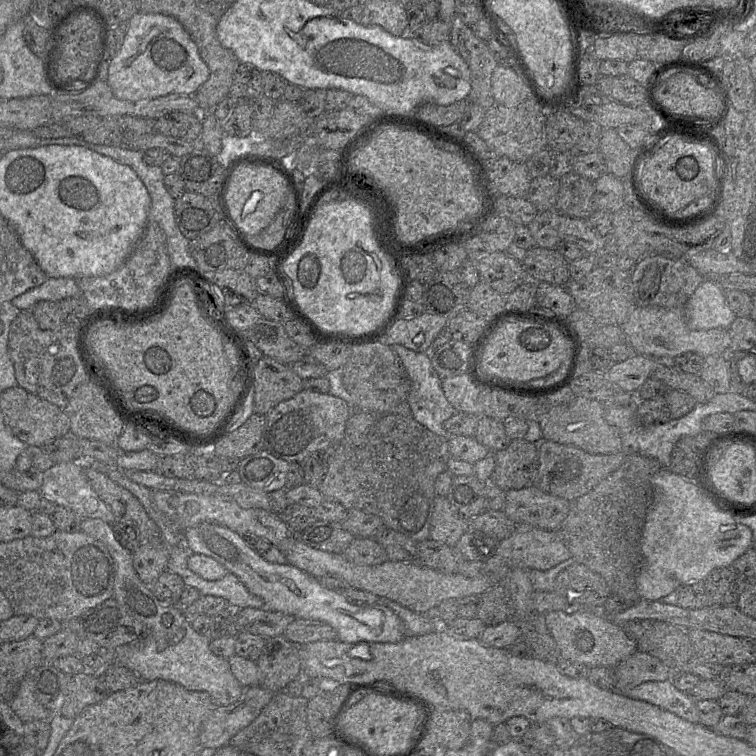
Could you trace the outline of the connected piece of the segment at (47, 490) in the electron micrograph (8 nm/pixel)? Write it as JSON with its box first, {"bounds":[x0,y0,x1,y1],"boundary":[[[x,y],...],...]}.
{"bounds":[39,461,116,524],"boundary":[[[81,461],[55,463],[44,471],[39,492],[42,497],[72,509],[82,518],[99,518],[116,524],[112,511],[91,486]]]}

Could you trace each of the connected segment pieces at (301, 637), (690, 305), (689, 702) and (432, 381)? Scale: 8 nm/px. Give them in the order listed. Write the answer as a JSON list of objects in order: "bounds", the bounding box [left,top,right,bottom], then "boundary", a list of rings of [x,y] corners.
[{"bounds":[283,619,338,645],"boundary":[[[295,619],[283,632],[283,637],[295,645],[316,641],[338,640],[336,631],[321,621]]]},{"bounds":[684,278,737,330],"boundary":[[[705,278],[684,305],[687,326],[692,330],[726,328],[737,317],[729,307],[725,291],[711,278]]]},{"bounds":[627,679,700,723],"boundary":[[[670,679],[644,682],[627,694],[631,699],[646,701],[692,723],[700,723],[697,701],[677,689]]]},{"bounds":[390,344,457,439],"boundary":[[[399,344],[390,345],[390,347],[401,360],[410,378],[410,390],[408,392],[407,402],[411,409],[412,418],[433,433],[449,439],[450,436],[448,436],[448,433],[444,429],[444,422],[457,411],[444,395],[442,379],[432,366],[430,353],[416,352]]]}]

